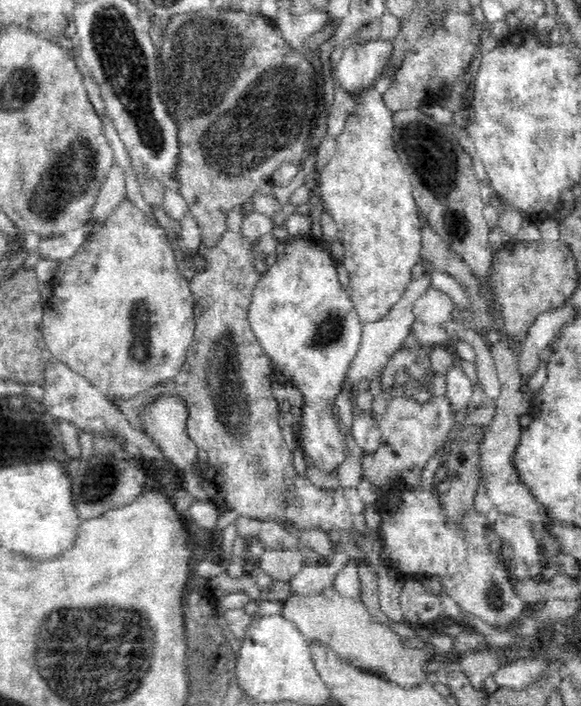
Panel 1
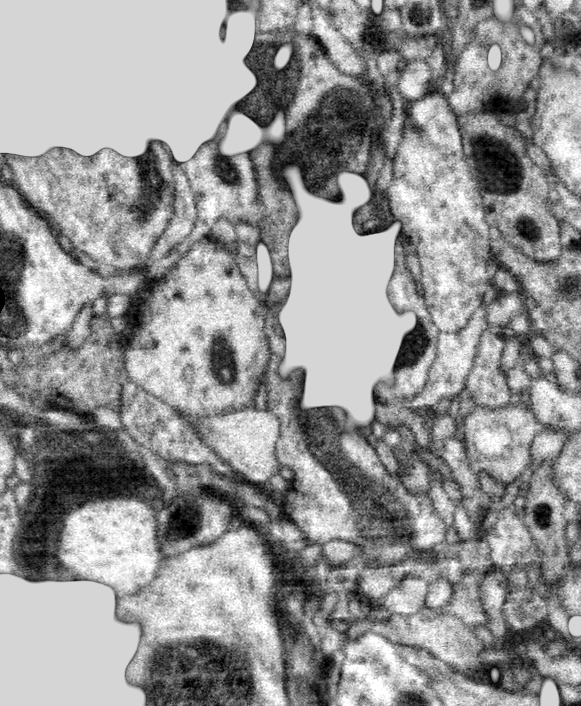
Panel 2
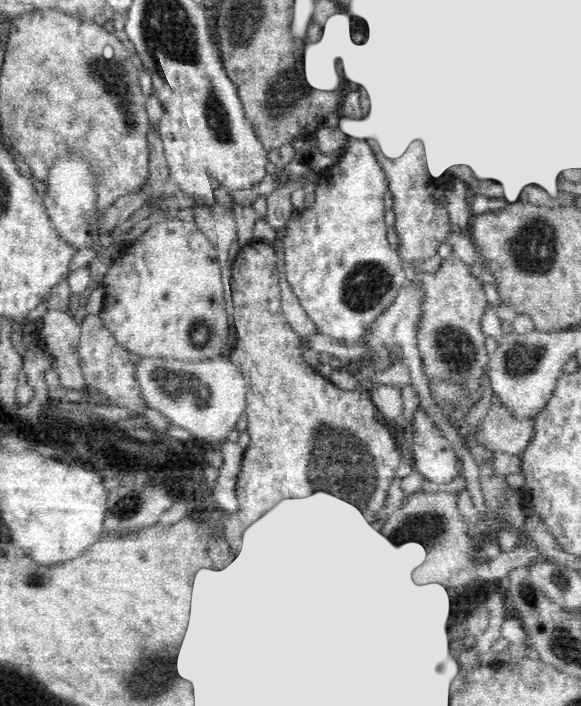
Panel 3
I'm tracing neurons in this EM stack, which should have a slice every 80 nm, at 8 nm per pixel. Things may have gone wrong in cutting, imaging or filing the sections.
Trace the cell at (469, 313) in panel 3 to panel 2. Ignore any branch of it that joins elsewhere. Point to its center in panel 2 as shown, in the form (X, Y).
(486, 384)

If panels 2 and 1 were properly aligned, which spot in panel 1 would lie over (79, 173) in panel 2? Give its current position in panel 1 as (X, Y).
(12, 136)

